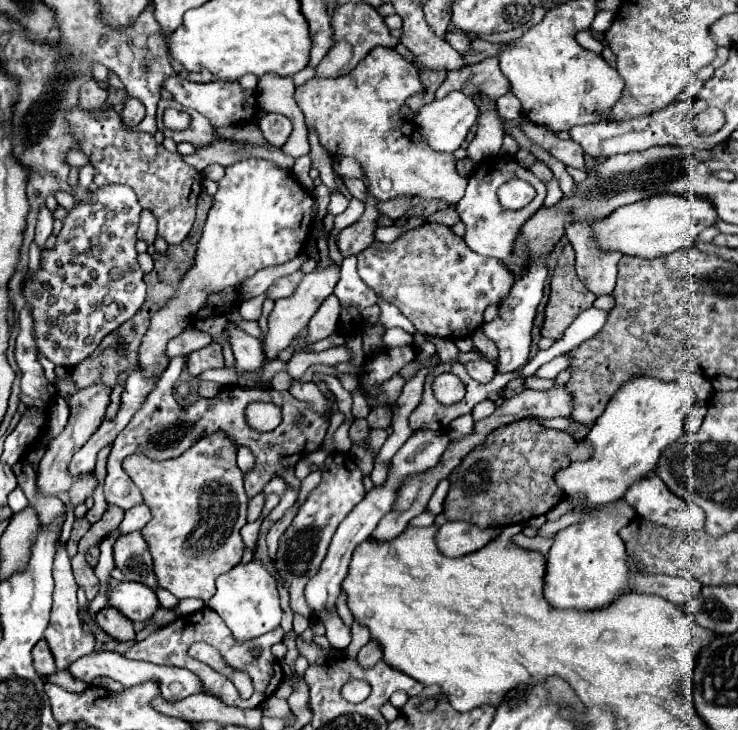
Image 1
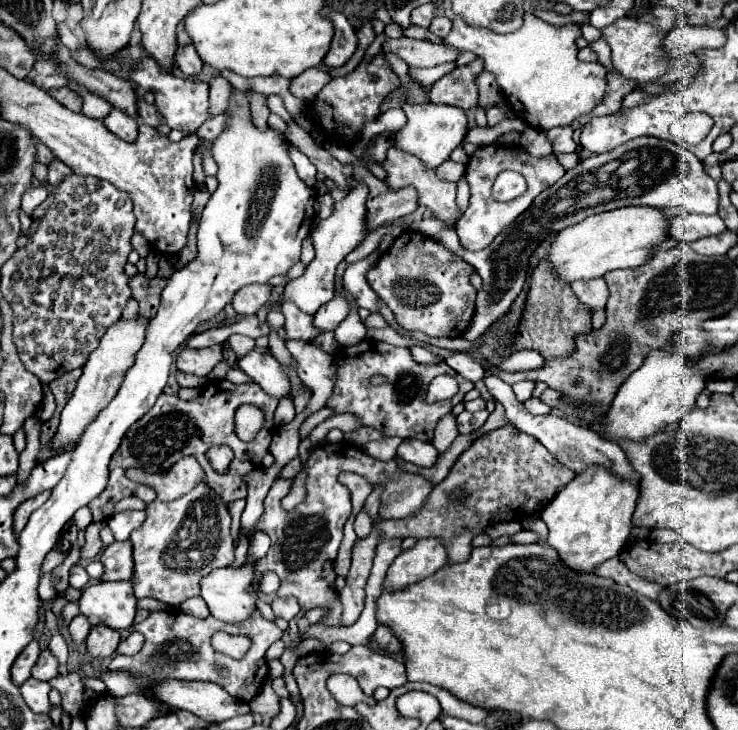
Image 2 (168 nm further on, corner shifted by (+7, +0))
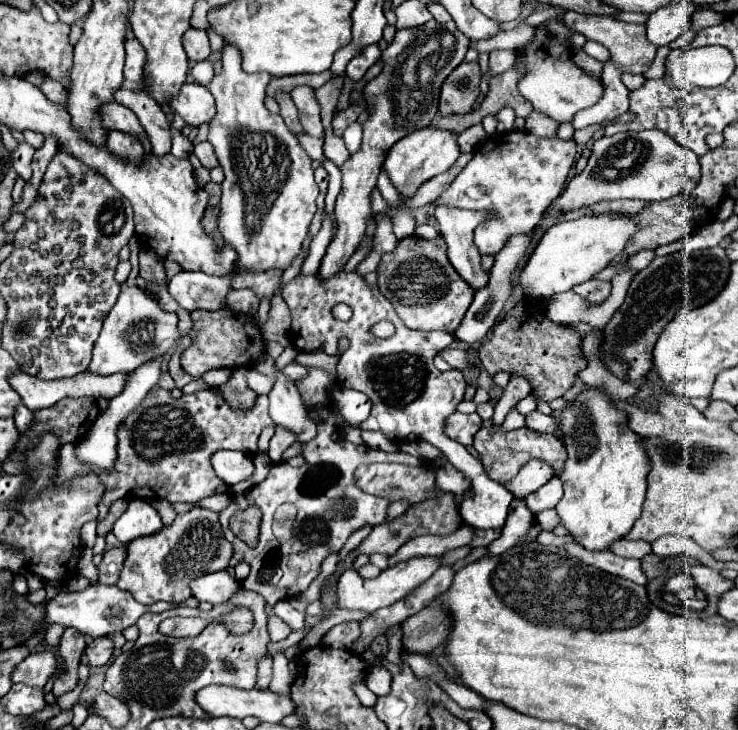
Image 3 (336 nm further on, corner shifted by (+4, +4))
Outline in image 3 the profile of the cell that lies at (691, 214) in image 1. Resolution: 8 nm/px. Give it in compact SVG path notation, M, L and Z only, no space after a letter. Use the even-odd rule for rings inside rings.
M594 214L594 216L582 216L578 220L570 222L558 222L554 224L538 242L536 250L532 252L532 258L524 266L520 274L520 284L524 286L524 294L532 294L534 298L550 298L554 294L572 290L576 284L582 284L586 280L592 280L602 268L606 268L616 256L620 256L628 244L628 240L634 238L638 232L638 224L624 216L624 214Z

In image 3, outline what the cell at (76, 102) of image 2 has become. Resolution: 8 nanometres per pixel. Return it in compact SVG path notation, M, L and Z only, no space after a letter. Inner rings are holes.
M46 80L42 86L40 86L40 90L48 96L48 100L52 100L52 102L66 102L66 98L68 98L68 90L64 88L64 86L60 86L56 80Z

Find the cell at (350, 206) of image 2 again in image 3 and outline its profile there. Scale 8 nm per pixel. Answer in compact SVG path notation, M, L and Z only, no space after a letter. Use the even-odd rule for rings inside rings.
M436 20L426 22L418 28L398 30L394 42L382 52L384 68L382 72L364 86L364 96L370 106L370 118L362 124L364 138L362 148L350 156L350 160L340 168L342 172L342 192L336 200L336 234L320 262L318 276L328 280L338 274L348 258L356 252L358 244L364 238L366 224L374 216L370 194L376 188L376 178L384 162L388 148L398 142L402 136L420 130L432 122L438 112L440 86L446 76L462 62L470 40L462 36L454 22L436 24Z

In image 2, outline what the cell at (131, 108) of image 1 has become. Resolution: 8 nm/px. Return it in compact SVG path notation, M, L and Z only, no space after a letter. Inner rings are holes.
M113 108L111 114L105 118L105 126L109 128L109 132L113 132L125 142L133 142L137 138L137 120L117 108Z

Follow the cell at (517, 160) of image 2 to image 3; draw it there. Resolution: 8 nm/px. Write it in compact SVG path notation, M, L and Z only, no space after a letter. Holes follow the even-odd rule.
M520 130L494 134L476 148L474 158L456 176L450 188L436 200L436 204L490 212L494 218L484 220L474 230L474 244L482 256L496 254L508 236L536 228L544 210L562 192L568 172L574 166L574 156L574 140L564 142L556 136L538 138Z

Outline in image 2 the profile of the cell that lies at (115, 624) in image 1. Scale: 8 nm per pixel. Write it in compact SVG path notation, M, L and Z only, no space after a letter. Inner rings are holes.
M95 626L91 628L85 642L87 642L87 652L91 658L107 658L115 654L119 646L119 632L109 630L105 626Z

